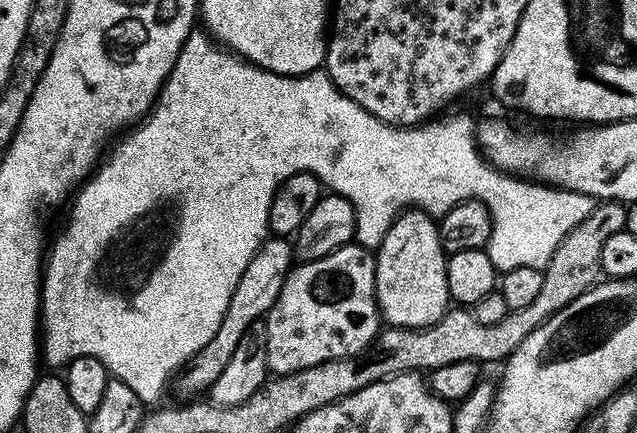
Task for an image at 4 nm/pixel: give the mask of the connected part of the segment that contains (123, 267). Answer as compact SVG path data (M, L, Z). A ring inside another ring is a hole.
M208 32L190 33L179 51L179 59L175 59L175 67L171 67L165 86L153 103L151 112L140 124L130 128L124 134L126 137L121 142L118 140L112 146L113 154L111 154L111 149L108 156L100 162L96 172L76 190L72 198L72 201L74 200L73 210L69 213L69 226L54 239L53 250L50 253L48 250L41 279L41 311L39 314L39 329L43 334L44 364L46 361L49 365L65 367L76 357L94 357L105 365L105 372L109 374L110 378L127 383L127 387L131 387L131 391L139 395L141 402L150 403L149 401L159 400L165 384L168 381L170 384L171 378L184 366L185 362L214 338L219 324L222 323L223 315L226 314L231 295L234 294L235 285L242 278L247 263L253 258L255 251L261 242L266 240L269 233L271 199L278 187L296 173L315 175L321 180L326 190L338 193L352 203L354 211L357 212L355 241L364 249L376 250L383 235L387 235L391 223L395 223L397 216L410 207L422 209L423 212L430 213L433 218L440 219L445 213L452 211L460 201L481 201L489 209L489 217L493 221L493 235L489 239L487 252L494 267L501 273L511 271L515 267L535 267L544 270L547 262L555 255L559 243L563 243L568 233L575 227L579 227L579 223L583 223L587 215L591 215L595 204L594 198L570 189L550 187L548 184L534 183L529 179L518 179L516 176L493 168L481 156L481 151L477 147L475 117L469 113L457 113L454 117L443 118L442 121L432 121L416 127L387 125L384 121L375 119L375 115L371 115L363 107L359 107L359 103L347 99L347 95L340 93L334 87L328 72L314 71L304 73L302 77L284 77L278 73L261 69L246 61L244 57L226 51L209 36Z

